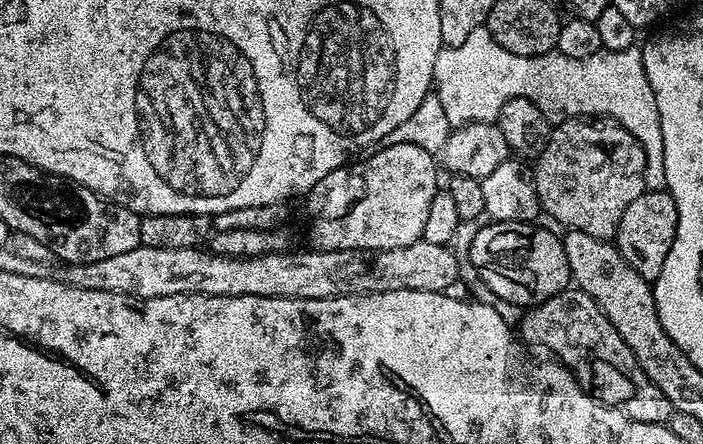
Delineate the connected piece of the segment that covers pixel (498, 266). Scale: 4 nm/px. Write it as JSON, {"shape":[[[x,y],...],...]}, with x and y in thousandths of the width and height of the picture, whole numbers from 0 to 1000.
{"shape":[[[694,500],[690,507],[690,514],[679,518],[677,534],[666,559],[666,586],[683,610],[690,644],[703,664],[713,667],[728,685],[761,689],[809,646],[811,615],[805,590],[805,563],[801,538],[795,529],[789,532],[780,514],[761,514],[764,507],[757,500],[750,505]]]}

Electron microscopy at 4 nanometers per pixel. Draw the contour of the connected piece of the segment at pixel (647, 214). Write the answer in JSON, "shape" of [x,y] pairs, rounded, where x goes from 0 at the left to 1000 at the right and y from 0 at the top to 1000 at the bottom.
{"shape":[[[917,428],[885,482],[885,500],[873,534],[878,563],[888,574],[888,586],[915,631],[930,635],[942,608],[942,590],[947,590],[947,572],[953,572],[953,554],[962,534],[962,511],[970,491],[970,477],[962,471],[963,444],[949,428]]]}

